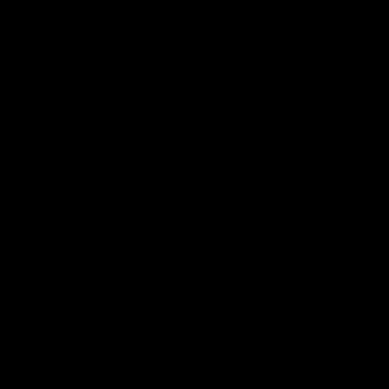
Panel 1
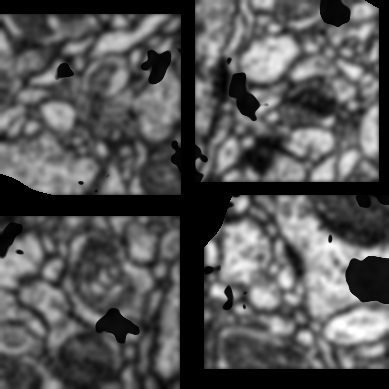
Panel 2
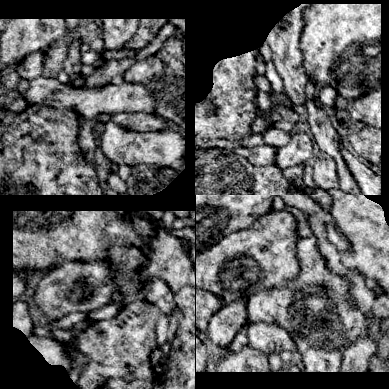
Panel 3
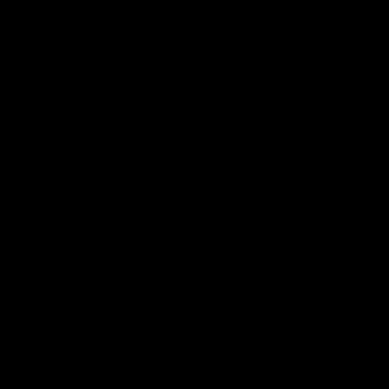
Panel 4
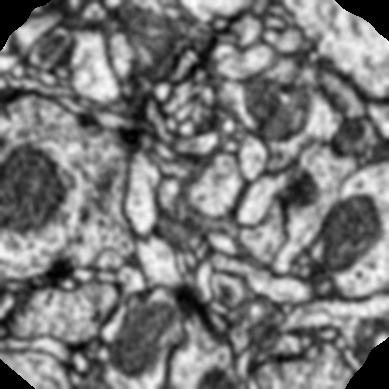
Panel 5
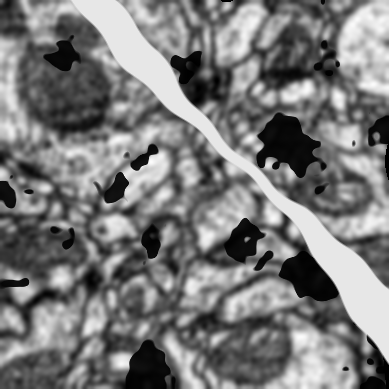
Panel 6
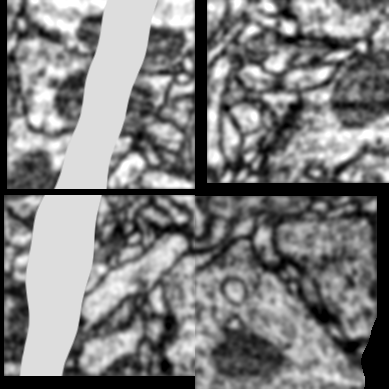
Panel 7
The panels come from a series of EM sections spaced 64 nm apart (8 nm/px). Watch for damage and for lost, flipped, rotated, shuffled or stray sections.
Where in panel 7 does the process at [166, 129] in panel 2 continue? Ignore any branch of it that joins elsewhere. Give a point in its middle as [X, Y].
[176, 112]

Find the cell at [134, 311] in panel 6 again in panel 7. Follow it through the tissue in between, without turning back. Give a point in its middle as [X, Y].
[247, 117]

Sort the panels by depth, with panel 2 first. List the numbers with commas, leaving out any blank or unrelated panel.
2, 6, 5, 3, 7

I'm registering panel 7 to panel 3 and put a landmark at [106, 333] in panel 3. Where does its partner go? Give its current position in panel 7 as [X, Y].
[335, 231]

